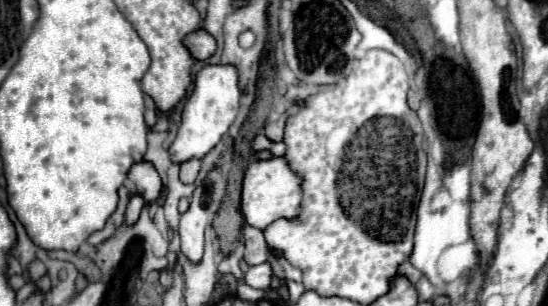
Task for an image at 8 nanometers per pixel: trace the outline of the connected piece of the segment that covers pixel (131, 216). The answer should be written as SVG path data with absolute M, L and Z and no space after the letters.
M139 194L131 196L126 209L126 223L132 225L139 218L141 209L145 204L144 198Z

